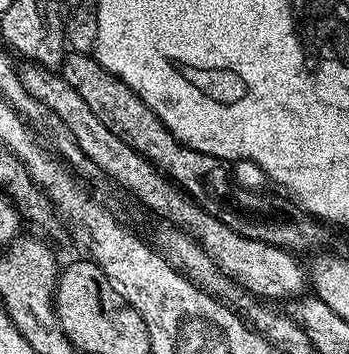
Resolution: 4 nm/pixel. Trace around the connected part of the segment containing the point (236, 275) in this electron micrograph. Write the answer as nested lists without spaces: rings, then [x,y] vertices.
[[[26,64],[20,70],[20,77],[24,88],[36,100],[40,100],[72,132],[76,144],[88,160],[99,171],[103,170],[112,181],[124,186],[130,193],[135,194],[148,209],[175,222],[177,229],[183,234],[189,234],[198,245],[208,252],[210,259],[215,262],[233,283],[243,286],[250,294],[255,294],[255,299],[270,300],[266,298],[286,298],[293,300],[305,295],[308,290],[308,270],[305,265],[301,266],[299,259],[291,251],[281,250],[272,244],[264,244],[260,240],[252,240],[248,236],[240,236],[240,232],[232,232],[228,224],[220,224],[216,216],[204,212],[204,208],[197,206],[189,194],[183,192],[179,187],[158,169],[154,163],[142,155],[139,150],[134,150],[108,124],[104,124],[92,113],[92,108],[84,104],[84,99],[74,91],[71,86],[63,80],[61,73],[53,69],[37,64]]]

